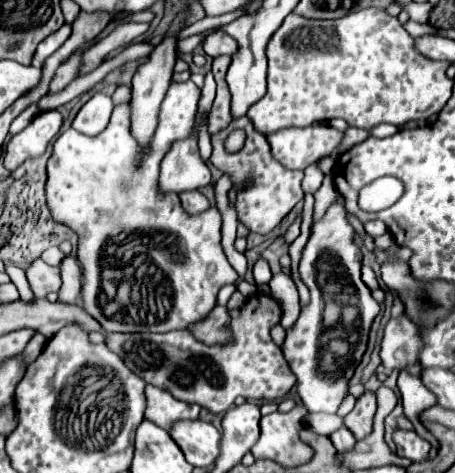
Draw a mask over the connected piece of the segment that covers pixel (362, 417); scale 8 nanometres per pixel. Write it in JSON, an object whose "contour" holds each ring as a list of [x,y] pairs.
{"contour":[[[366,391],[366,393],[356,401],[354,411],[350,411],[350,413],[344,417],[344,425],[352,431],[352,435],[354,435],[356,441],[360,441],[360,439],[364,439],[368,433],[372,433],[374,413],[376,413],[376,395],[372,395],[372,393]]]}

